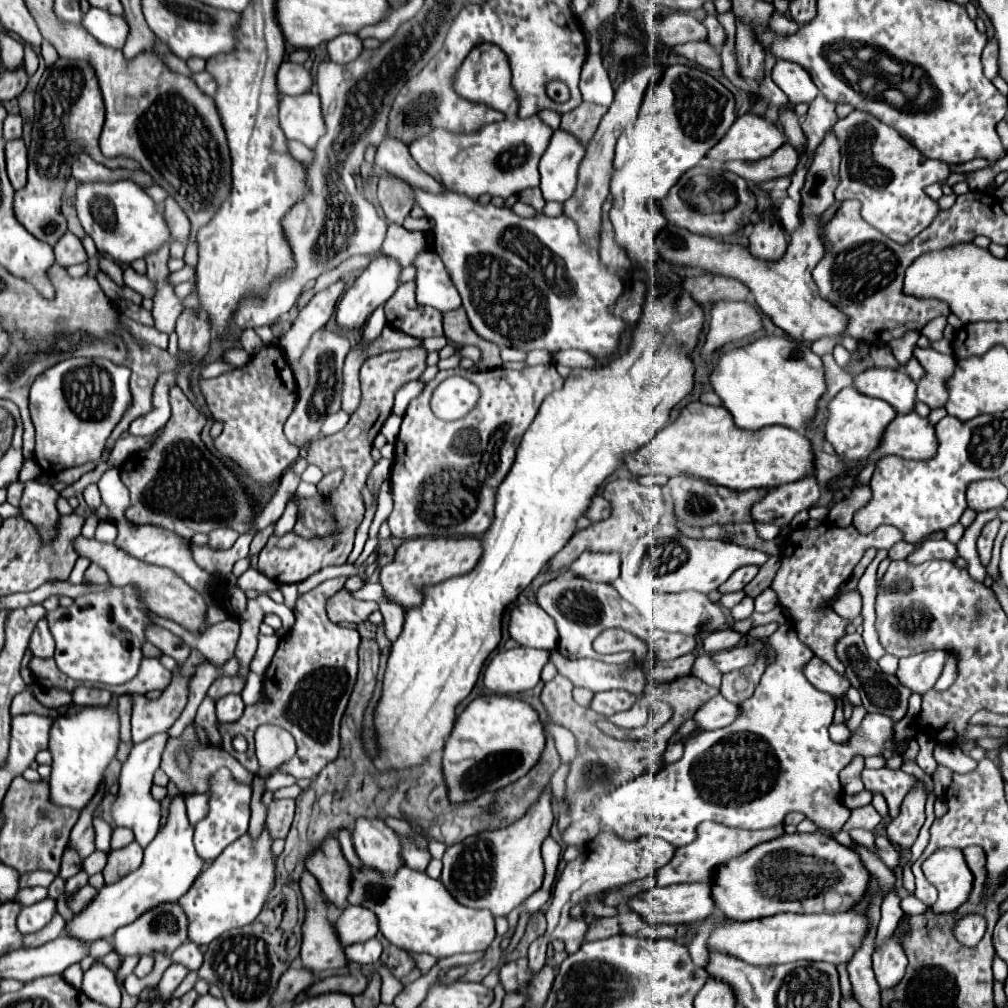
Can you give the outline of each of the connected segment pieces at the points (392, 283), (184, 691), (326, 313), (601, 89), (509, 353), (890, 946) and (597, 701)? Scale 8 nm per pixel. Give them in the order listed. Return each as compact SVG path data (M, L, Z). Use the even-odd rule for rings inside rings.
M384 253L378 255L378 257L374 257L374 259L370 261L370 265L354 279L354 283L346 289L344 297L340 299L338 311L336 311L338 329L340 329L342 333L350 333L352 329L360 329L360 327L366 323L366 319L370 317L370 313L372 313L378 305L386 303L386 301L394 295L394 291L396 291L398 285L400 285L400 273L402 273L402 265L400 265L394 257L384 255Z
M176 665L176 669L172 671L170 685L160 693L158 699L148 699L146 695L128 693L128 697L132 699L132 741L134 743L144 741L158 731L168 731L174 725L174 721L180 717L180 713L184 711L184 707L188 703L188 693L190 693L188 691L190 677L182 677L180 669L182 669L182 665Z
M340 279L338 283L330 285L328 289L316 293L308 301L308 305L304 309L300 309L298 317L294 319L294 323L282 337L282 347L284 347L286 359L290 359L290 361L300 359L300 355L304 353L304 347L308 345L308 339L318 329L322 329L328 323L328 319L332 317L338 299L344 293L344 287L346 287L346 279Z
M588 55L582 67L580 91L584 101L592 101L604 107L610 107L610 103L614 101L614 89L608 79L608 71L602 65L600 55Z
M506 347L501 349L500 356L503 362L503 367L514 369L514 363L524 363L526 354L513 347Z
M886 939L872 953L872 969L880 989L894 987L904 977L906 965L908 959L904 955L904 949L894 939Z
M604 691L604 693L596 693L592 699L592 709L604 717L610 717L618 711L626 711L630 709L640 697L632 695L628 691Z

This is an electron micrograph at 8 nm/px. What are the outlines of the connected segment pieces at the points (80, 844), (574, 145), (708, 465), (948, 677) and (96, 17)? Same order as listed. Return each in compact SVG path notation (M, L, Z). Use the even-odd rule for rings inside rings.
M102 783L100 785L100 791L92 797L92 803L88 803L88 807L84 807L84 811L80 811L80 819L74 825L74 829L72 829L70 845L74 845L78 849L80 857L88 857L96 849L96 845L94 845L96 833L94 833L94 827L92 827L92 817L94 817L96 807L100 805L104 793L106 793L106 785Z
M554 131L548 151L540 161L540 191L544 201L564 203L574 193L584 151L584 145L574 135L568 135L568 131Z
M692 401L680 411L676 421L662 427L650 443L640 447L640 451L624 455L624 465L642 485L656 485L658 479L640 475L692 475L712 485L744 491L752 487L778 487L810 475L812 445L800 431L788 427L740 431L740 427L732 423L728 409Z
M954 653L949 654L942 674L934 685L934 689L943 691L948 689L958 676L957 661Z
M92 7L84 17L82 17L82 25L104 45L114 47L114 49L122 49L124 41L128 37L128 25L124 21L124 17L120 15L112 15L104 9L96 9Z

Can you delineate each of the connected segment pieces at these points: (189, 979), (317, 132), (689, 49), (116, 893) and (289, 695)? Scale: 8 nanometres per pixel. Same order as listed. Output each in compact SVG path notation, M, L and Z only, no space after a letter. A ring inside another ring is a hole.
M192 971L192 973L188 973L188 975L184 977L184 981L180 983L180 987L177 987L177 989L174 991L170 1000L180 998L182 995L193 989L196 979L198 979L198 977L196 977L196 973L194 973L194 971Z
M296 95L296 97L280 97L278 119L284 135L288 139L296 139L306 147L314 147L318 139L326 133L326 125L320 113L318 95Z
M708 41L682 43L682 45L672 47L672 51L686 57L686 59L690 59L690 61L696 61L698 65L702 65L706 69L720 69L722 67L718 53L714 51L714 47Z
M176 795L168 807L168 821L162 825L154 841L144 849L142 865L124 879L112 885L104 885L80 913L66 921L66 935L76 937L88 945L96 939L110 939L118 927L132 923L144 911L150 911L160 903L178 901L190 889L202 869L204 859L196 855L192 845L192 825L186 817L184 795Z
M346 577L326 579L318 587L298 597L298 603L294 609L296 623L280 639L280 647L276 649L276 655L268 671L264 673L262 699L254 705L248 705L240 721L220 725L222 749L228 751L232 757L236 757L242 763L242 767L248 769L250 773L258 773L258 759L254 755L254 731L264 723L278 725L288 733L292 733L292 737L296 739L296 745L298 745L296 755L280 767L280 771L294 775L296 779L316 777L328 763L332 763L338 757L338 749L340 749L338 729L340 729L342 713L348 705L352 687L356 683L358 645L360 645L358 631L334 625L326 617L328 597L334 595L338 589L342 589L344 583L346 583ZM238 733L248 739L246 753L238 753L230 745L232 737Z

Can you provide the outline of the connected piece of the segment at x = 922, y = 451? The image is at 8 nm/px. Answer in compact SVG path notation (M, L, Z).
M914 411L908 415L898 415L884 431L880 447L872 453L866 467L858 473L862 483L868 483L876 461L884 455L898 455L904 459L930 459L936 453L936 435L928 419L918 417Z

